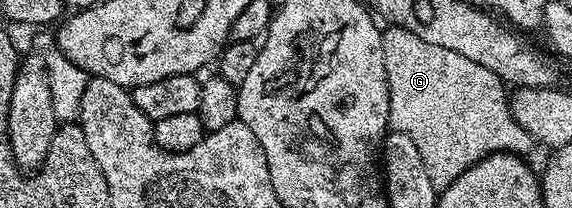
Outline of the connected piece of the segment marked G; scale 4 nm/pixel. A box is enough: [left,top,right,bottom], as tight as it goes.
[382,25,535,191]

